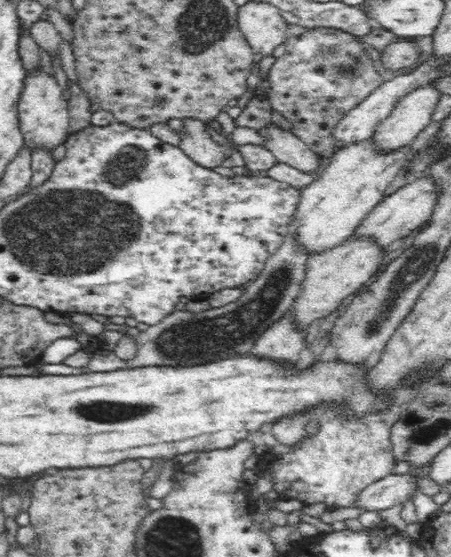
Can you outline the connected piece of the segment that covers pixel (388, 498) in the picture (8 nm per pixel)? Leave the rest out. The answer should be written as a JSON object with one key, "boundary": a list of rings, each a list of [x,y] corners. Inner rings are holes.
{"boundary":[[[428,465],[417,470],[409,470],[405,475],[392,474],[369,487],[362,489],[352,505],[363,511],[383,511],[394,505],[405,503],[417,491],[414,475],[426,475]]]}

